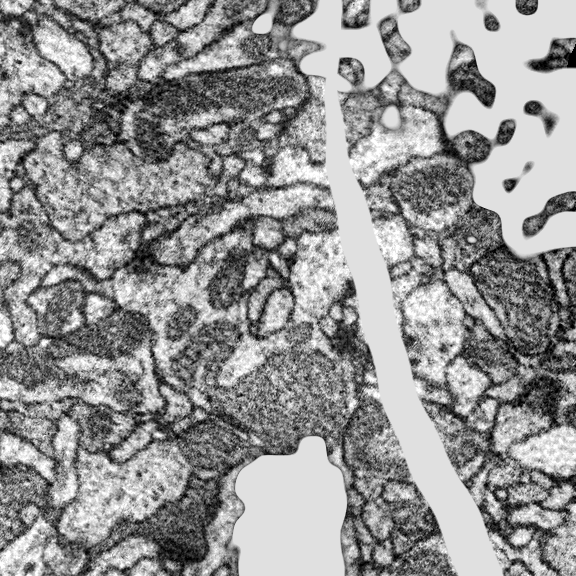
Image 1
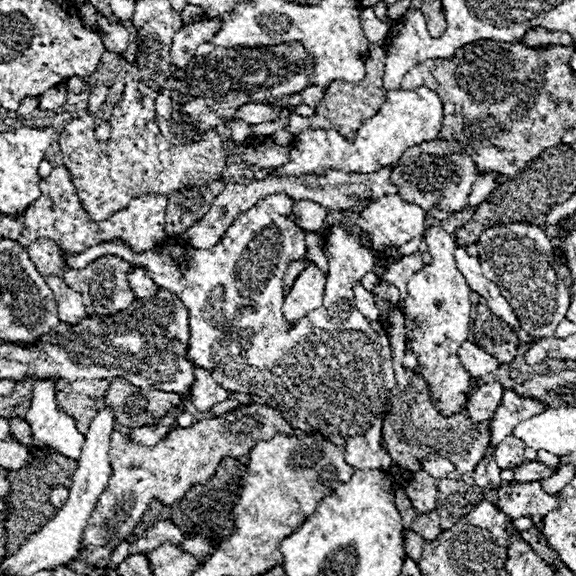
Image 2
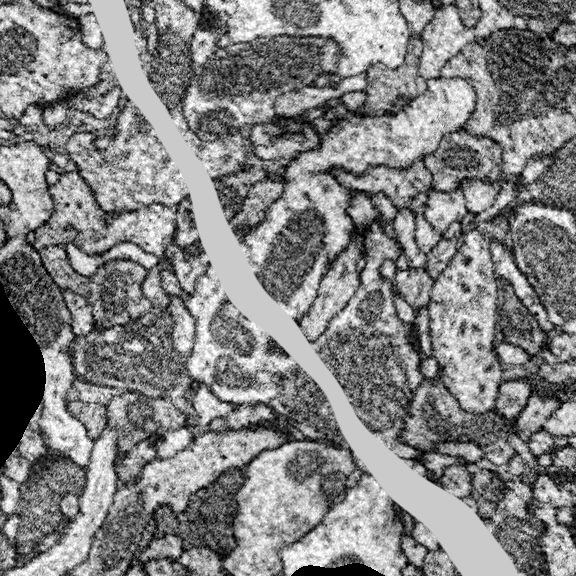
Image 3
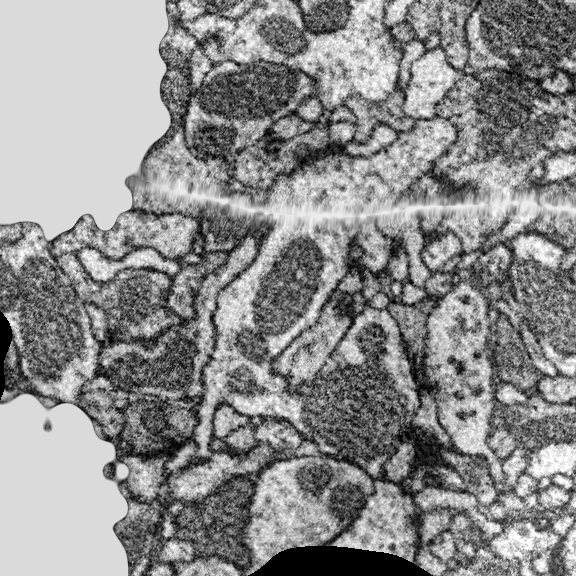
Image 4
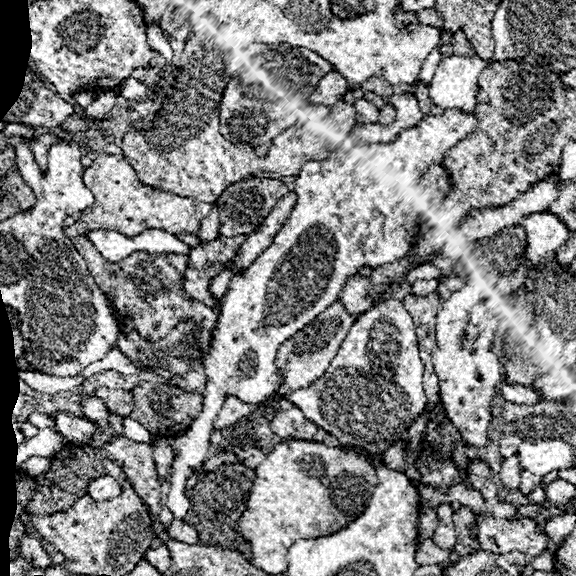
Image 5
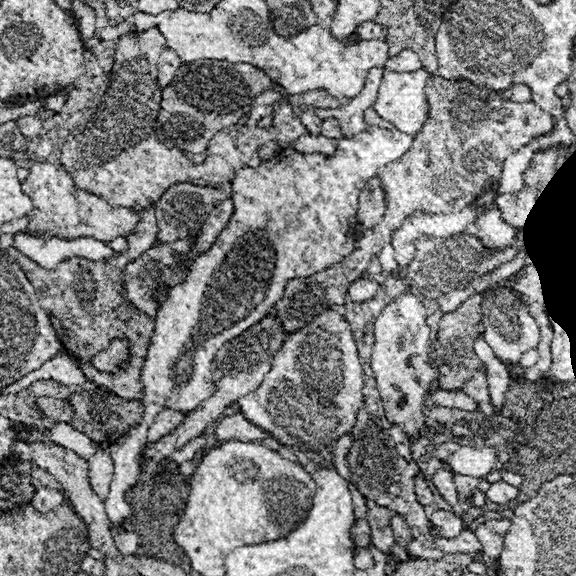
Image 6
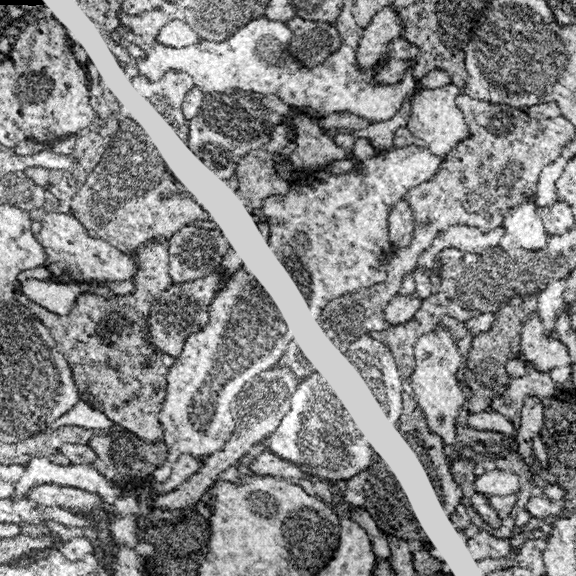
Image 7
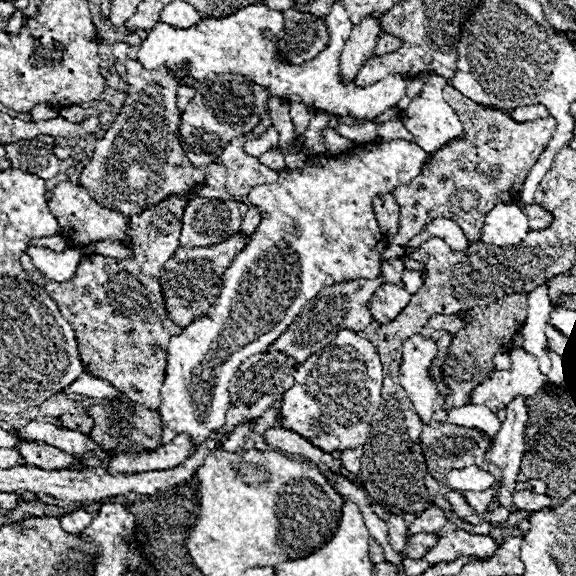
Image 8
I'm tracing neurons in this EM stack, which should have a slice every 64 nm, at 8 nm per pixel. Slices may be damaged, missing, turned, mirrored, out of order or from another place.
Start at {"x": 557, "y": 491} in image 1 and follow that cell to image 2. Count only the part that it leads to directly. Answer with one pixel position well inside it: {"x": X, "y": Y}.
{"x": 566, "y": 474}

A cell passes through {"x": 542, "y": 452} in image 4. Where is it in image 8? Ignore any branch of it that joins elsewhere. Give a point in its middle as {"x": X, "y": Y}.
{"x": 472, "y": 479}

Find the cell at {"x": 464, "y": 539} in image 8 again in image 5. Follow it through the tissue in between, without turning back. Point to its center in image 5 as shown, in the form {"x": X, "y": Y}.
{"x": 503, "y": 512}

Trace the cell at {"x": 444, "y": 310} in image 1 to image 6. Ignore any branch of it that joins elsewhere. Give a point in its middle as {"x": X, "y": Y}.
{"x": 400, "y": 363}

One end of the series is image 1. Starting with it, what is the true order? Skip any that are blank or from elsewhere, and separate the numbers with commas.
1, 2, 3, 4, 5, 6, 7, 8

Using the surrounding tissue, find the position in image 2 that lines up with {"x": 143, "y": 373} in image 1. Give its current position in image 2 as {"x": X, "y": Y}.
{"x": 183, "y": 350}

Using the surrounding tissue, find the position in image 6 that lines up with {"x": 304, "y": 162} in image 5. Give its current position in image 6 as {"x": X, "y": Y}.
{"x": 241, "y": 167}

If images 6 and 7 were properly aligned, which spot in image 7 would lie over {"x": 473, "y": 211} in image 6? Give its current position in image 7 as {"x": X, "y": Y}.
{"x": 511, "y": 224}

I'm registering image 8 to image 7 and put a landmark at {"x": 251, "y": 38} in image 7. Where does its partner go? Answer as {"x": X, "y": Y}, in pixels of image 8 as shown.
{"x": 251, "y": 21}

